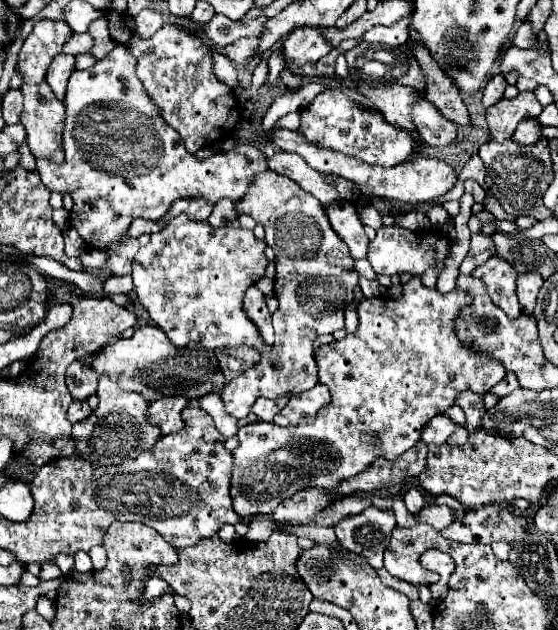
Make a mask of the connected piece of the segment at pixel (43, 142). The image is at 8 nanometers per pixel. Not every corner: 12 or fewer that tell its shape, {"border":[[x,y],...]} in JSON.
{"border":[[40,20],[18,54],[34,158],[64,164],[64,102],[46,70],[72,30]]}

